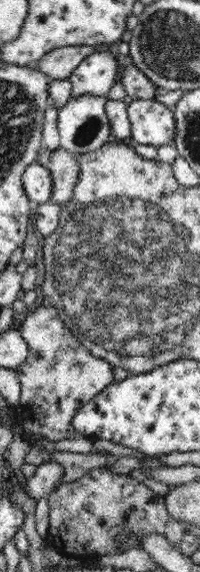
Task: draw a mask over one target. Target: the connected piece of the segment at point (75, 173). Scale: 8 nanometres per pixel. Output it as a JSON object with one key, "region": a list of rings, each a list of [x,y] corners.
{"region":[[[56,149],[50,157],[50,175],[52,175],[52,203],[66,205],[74,197],[74,187],[78,185],[80,177],[80,163],[74,153],[66,149]]]}

